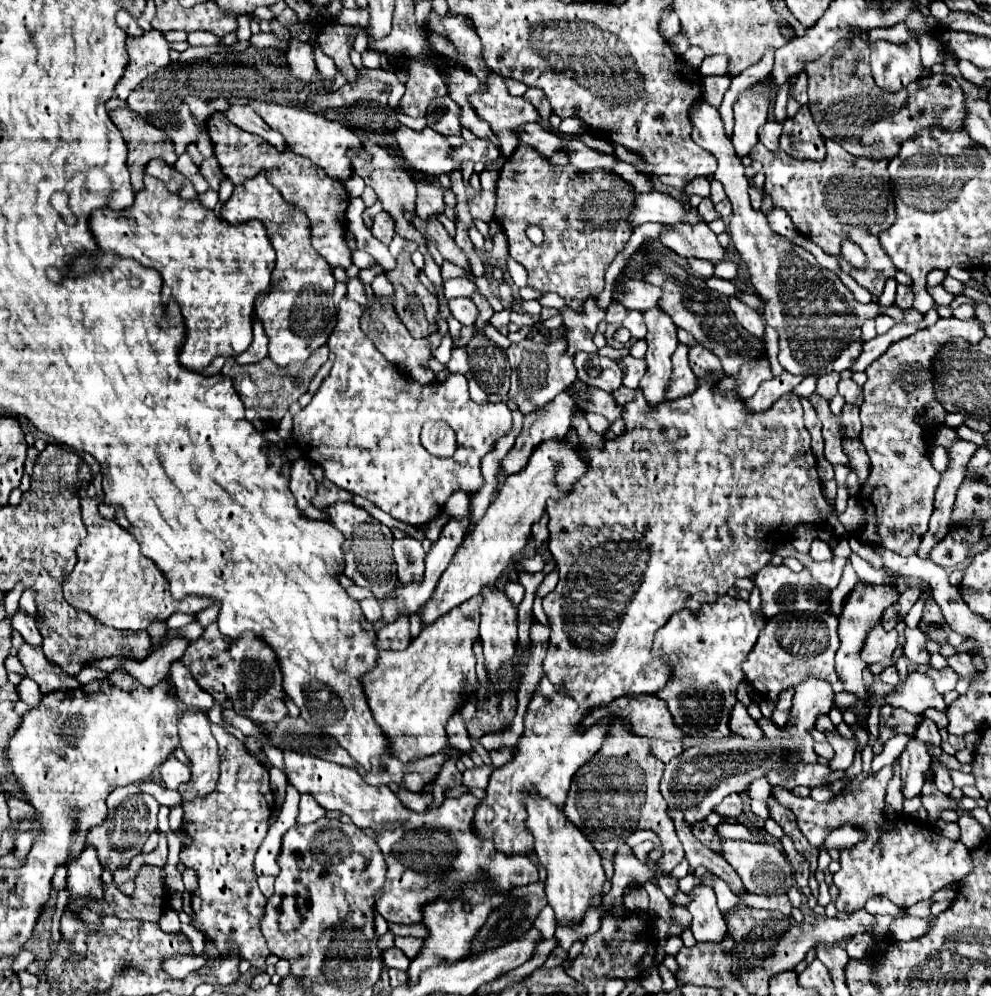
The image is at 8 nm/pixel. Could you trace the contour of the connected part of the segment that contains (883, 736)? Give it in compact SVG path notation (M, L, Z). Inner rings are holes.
M883 706L881 718L883 722L879 728L879 740L883 742L887 742L895 734L913 734L921 722L921 716L915 716L911 712L893 706Z

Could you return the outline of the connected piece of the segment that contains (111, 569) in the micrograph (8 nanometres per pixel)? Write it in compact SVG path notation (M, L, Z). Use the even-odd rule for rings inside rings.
M85 498L81 506L83 506L83 522L87 526L87 538L77 548L77 564L73 572L65 576L65 582L63 582L65 600L73 600L75 608L89 612L101 624L121 628L121 630L147 630L153 620L167 620L173 614L175 600L169 594L169 586L165 586L165 578L157 574L157 566L153 566L153 562L149 562L149 558L141 554L139 544L125 528L121 528L113 520L105 520L97 512L95 500Z

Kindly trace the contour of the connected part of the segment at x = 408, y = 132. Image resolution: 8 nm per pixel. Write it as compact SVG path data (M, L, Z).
M407 126L395 128L397 148L401 150L405 162L411 170L427 174L427 176L439 176L449 174L453 168L457 168L457 162L449 158L449 144L445 136L437 134L431 128L423 128L421 132L415 132Z

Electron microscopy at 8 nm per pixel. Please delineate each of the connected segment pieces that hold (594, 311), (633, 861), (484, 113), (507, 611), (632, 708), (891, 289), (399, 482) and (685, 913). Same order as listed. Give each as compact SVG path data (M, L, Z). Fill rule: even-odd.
M597 298L585 300L585 310L581 314L573 314L573 310L563 308L561 316L565 320L567 340L569 340L567 354L575 354L579 350L597 352L595 350L597 346L593 344L593 334L597 332L599 322L603 322L605 318L605 312L597 306Z
M627 844L621 846L621 850L617 850L617 858L613 858L613 864L615 864L615 874L611 878L613 888L603 898L603 902L607 902L607 904L611 904L615 898L621 898L627 888L643 886L645 882L655 878L655 874L633 856L633 852Z
M492 72L487 82L480 84L479 88L469 96L469 104L473 106L473 110L479 114L481 120L489 122L489 126L493 128L493 132L497 134L499 142L501 142L501 152L509 158L509 154L513 154L513 150L517 148L517 136L513 132L515 126L525 124L525 122L541 122L539 112L531 106L531 102L527 102L525 98L515 98L507 92L504 79L497 73Z
M485 586L481 590L481 628L487 672L491 680L497 680L497 670L503 660L515 654L517 640L517 606L497 586Z
M637 696L637 698L619 698L613 702L613 708L593 708L585 714L581 722L583 728L597 724L601 718L615 716L631 724L631 732L645 738L661 738L661 740L687 740L677 726L673 726L673 718L669 718L669 710L665 704L657 702L655 696Z
M889 280L887 282L883 294L877 298L877 304L879 306L893 306L893 302L895 302L895 286L897 286L895 280Z
M343 298L343 300L341 300L341 304L339 304L339 314L337 314L337 316L339 316L339 322L337 322L337 326L335 326L335 330L333 330L333 334L329 336L329 342L327 342L327 346L331 348L331 352L335 352L335 356L337 356L337 358L335 358L335 366L333 366L329 378L321 384L321 388L319 388L317 394L313 396L311 404L305 406L305 408L301 408L301 412L293 418L293 440L295 440L299 446L303 446L305 456L309 454L309 460L315 462L315 464L319 464L319 466L323 468L323 472L325 472L325 478L331 480L335 486L341 486L341 488L345 488L345 490L349 490L349 492L353 492L353 494L359 494L359 496L367 498L367 500L373 502L377 508L381 508L383 512L391 514L395 520L401 520L401 522L411 524L411 526L425 526L431 518L435 518L435 516L441 512L443 504L447 502L447 498L451 496L453 490L461 488L461 490L465 490L467 494L479 492L479 488L483 486L483 478L481 478L481 458L483 458L487 452L491 452L491 450L495 448L495 442L497 442L501 436L505 436L505 434L509 432L509 428L511 428L511 412L509 412L509 408L507 408L505 402L497 402L497 404L477 404L477 402L473 402L471 396L469 396L469 390L467 390L467 378L465 378L463 374L449 374L443 382L433 382L433 384L427 384L427 386L423 386L423 384L419 384L419 382L413 382L413 378L409 378L407 374L401 374L397 366L393 366L389 360L385 360L385 358L375 350L373 342L369 342L369 338L365 336L365 332L361 332L361 326L359 326L361 310L363 310L363 308L361 308L357 302L353 302L353 300L349 300L349 298ZM429 418L445 420L451 428L455 428L459 448L457 448L457 452L455 452L451 458L435 458L435 456L431 456L431 454L421 446L421 442L419 442L421 426L423 426L423 422L429 420Z
M673 906L669 910L669 930L667 930L667 936L681 936L683 930L691 928L691 914L685 906Z

